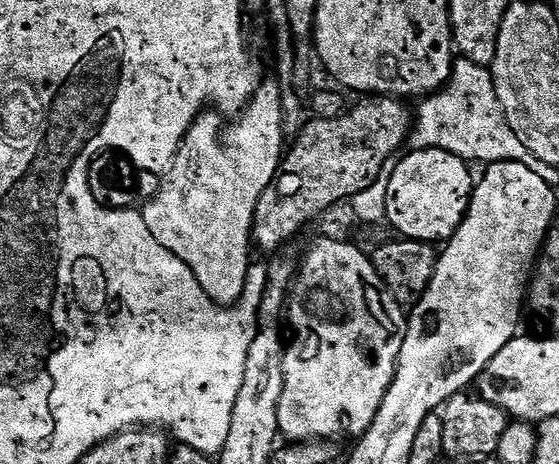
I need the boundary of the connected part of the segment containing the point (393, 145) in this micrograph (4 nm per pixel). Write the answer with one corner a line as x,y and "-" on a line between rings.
389,96
367,98
364,104
355,109
344,111
336,120
320,120
311,118
306,121
297,136
290,141
286,149
283,163
279,165
279,172
275,181
268,186
265,194
257,202
255,221
251,227
253,244
263,252
275,252
286,240
291,240
310,220
318,221
322,213
342,199
352,199
363,190
380,179
379,171
388,167
387,159
408,143
413,125
413,112
407,109
402,99

